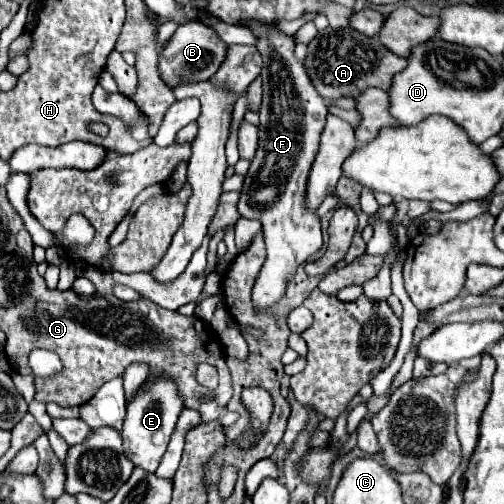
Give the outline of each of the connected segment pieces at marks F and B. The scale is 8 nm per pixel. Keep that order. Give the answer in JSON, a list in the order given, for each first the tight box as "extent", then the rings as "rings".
[{"extent":[238,20,328,308],"rings":[[[256,20],[256,24],[242,26],[252,30],[258,38],[256,48],[264,60],[264,96],[258,112],[260,144],[244,180],[238,210],[244,218],[260,218],[264,226],[268,258],[254,284],[252,298],[258,308],[266,308],[284,296],[286,284],[294,278],[296,268],[323,245],[318,216],[304,210],[304,186],[308,182],[312,160],[320,148],[320,134],[324,130],[328,110],[324,98],[316,92],[316,88],[312,88],[312,80],[308,80],[302,60],[294,56],[294,36],[274,30],[272,22],[260,24],[260,20]]]},{"extent":[160,22,226,86],"rings":[[[188,22],[180,24],[174,36],[168,40],[164,50],[160,52],[160,74],[168,86],[176,86],[182,82],[202,82],[214,76],[220,68],[220,62],[226,56],[226,44],[220,40],[214,28],[202,24],[202,22]]]}]

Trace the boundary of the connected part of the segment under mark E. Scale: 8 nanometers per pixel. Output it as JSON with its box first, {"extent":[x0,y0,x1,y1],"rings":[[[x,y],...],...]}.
{"extent":[122,378,182,472],"rings":[[[156,378],[148,386],[140,386],[136,392],[134,402],[128,404],[124,428],[122,428],[122,452],[132,460],[134,466],[146,468],[146,472],[156,472],[160,466],[160,460],[168,448],[170,434],[176,428],[178,416],[182,412],[182,400],[178,398],[178,388],[168,378]]]}

